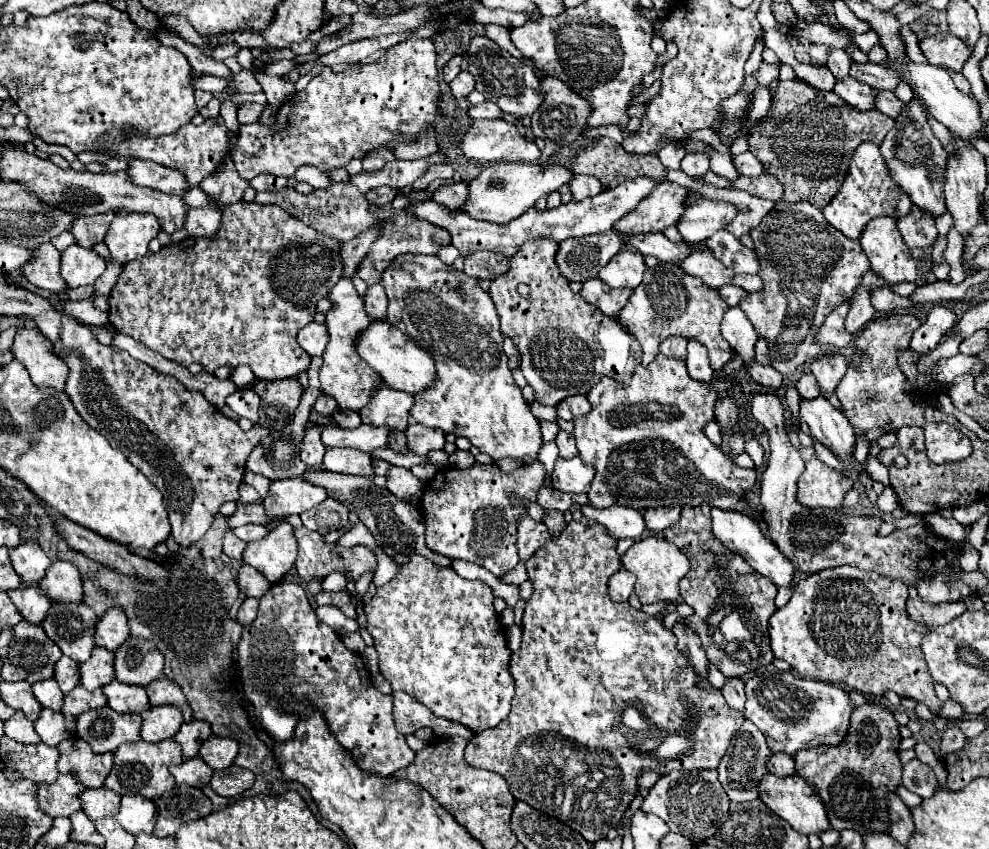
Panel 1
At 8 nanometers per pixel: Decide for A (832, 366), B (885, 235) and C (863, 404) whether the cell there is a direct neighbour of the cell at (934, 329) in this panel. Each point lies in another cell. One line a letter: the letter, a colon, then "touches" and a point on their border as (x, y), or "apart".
A: apart
B: apart
C: touches (912, 335)

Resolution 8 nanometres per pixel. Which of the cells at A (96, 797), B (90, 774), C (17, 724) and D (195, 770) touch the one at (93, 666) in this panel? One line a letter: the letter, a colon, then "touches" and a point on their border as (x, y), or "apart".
A: apart
B: apart
C: apart
D: apart

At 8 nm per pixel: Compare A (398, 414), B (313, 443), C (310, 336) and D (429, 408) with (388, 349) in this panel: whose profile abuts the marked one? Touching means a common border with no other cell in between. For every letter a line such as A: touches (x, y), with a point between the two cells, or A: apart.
A: touches (398, 389)
B: apart
C: apart
D: touches (422, 349)

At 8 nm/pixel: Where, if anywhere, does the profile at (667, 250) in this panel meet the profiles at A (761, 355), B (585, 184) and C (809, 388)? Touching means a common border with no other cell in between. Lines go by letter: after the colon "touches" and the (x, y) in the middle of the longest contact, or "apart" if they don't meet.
A: apart
B: apart
C: apart

